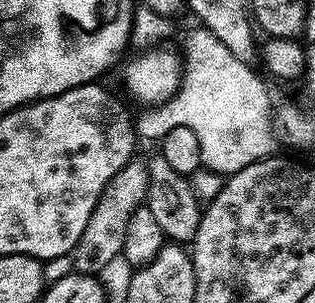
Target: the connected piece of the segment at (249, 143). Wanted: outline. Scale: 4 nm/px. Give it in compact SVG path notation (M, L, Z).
M198 26L195 29L186 40L182 84L178 92L165 104L142 110L139 116L137 113L136 132L141 139L143 136L146 140L158 142L164 134L168 134L168 130L176 130L176 126L188 126L188 130L193 130L196 138L200 138L202 168L225 178L265 156L275 155L276 120L272 108L270 112L270 92L265 82L250 69L251 65L236 58L236 54L232 54L232 50L228 50L228 46L224 46L224 42L220 42L220 38L216 38L216 34L207 28Z

